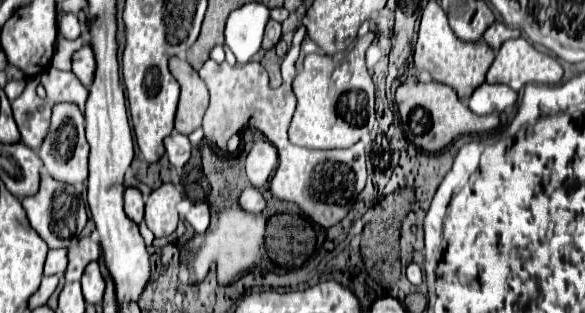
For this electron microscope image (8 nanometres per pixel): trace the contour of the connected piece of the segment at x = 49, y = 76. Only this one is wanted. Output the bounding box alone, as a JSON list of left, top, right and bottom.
[42,68,86,108]

